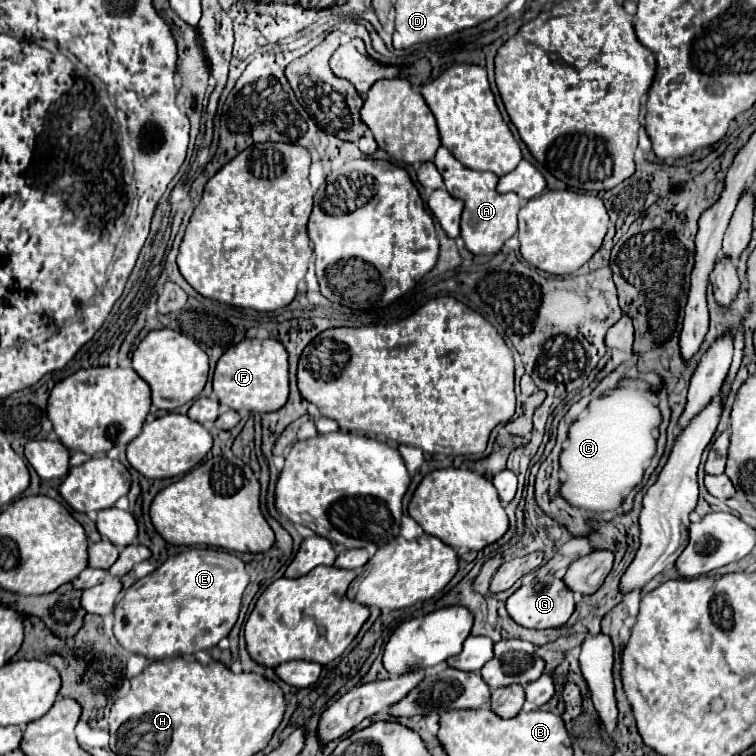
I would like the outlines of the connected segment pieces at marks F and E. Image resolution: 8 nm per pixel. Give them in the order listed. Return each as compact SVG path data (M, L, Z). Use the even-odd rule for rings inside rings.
M253 338L235 344L231 350L225 350L215 368L213 392L223 406L233 410L263 414L283 408L289 400L289 356L285 346L271 338Z
M191 548L183 554L167 558L153 574L139 578L115 606L115 626L113 634L119 644L129 650L147 656L149 660L161 660L175 654L195 654L199 650L211 650L221 638L229 636L237 622L241 596L249 584L249 574L245 562L227 550L211 548Z

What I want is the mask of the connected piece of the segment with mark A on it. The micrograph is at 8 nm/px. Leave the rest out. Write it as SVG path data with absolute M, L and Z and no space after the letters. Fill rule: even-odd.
M445 146L437 150L433 162L445 180L447 192L465 204L461 214L461 238L465 240L465 248L473 254L497 254L503 242L517 232L517 212L521 208L521 198L515 192L499 194L495 174L477 172L463 166Z

